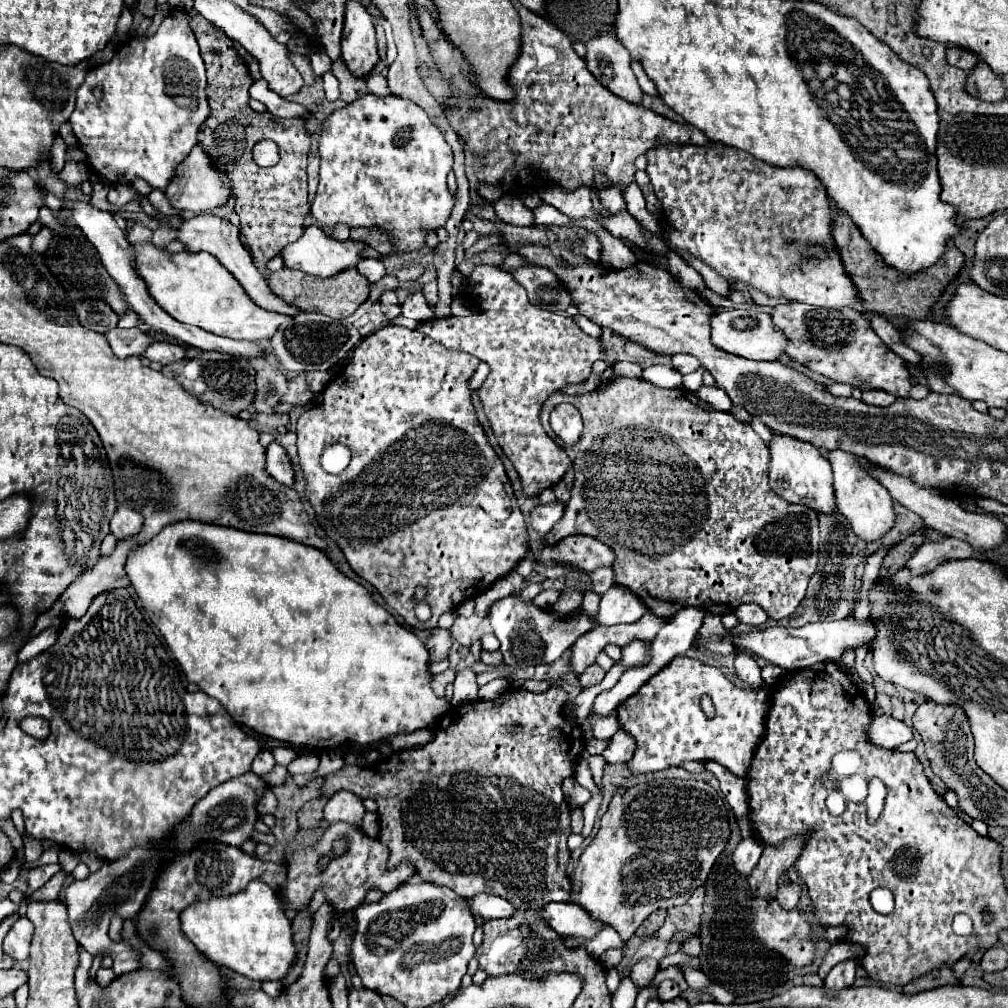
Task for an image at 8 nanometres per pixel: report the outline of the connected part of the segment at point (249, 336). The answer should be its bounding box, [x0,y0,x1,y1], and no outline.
[133,245,289,343]

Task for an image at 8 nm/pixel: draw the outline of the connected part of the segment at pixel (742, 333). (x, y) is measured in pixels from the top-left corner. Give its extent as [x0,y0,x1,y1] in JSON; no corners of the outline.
[711,307,787,361]

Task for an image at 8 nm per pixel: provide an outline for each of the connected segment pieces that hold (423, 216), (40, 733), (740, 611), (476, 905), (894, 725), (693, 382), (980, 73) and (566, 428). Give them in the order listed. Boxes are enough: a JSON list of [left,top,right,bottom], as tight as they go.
[[311,93,455,251],[23,717,49,739],[735,603,768,627],[471,893,513,919],[869,715,915,749],[683,367,705,391],[967,61,1007,101],[551,403,583,445]]

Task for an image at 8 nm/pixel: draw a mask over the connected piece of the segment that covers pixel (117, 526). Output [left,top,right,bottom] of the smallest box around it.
[111,505,143,539]

